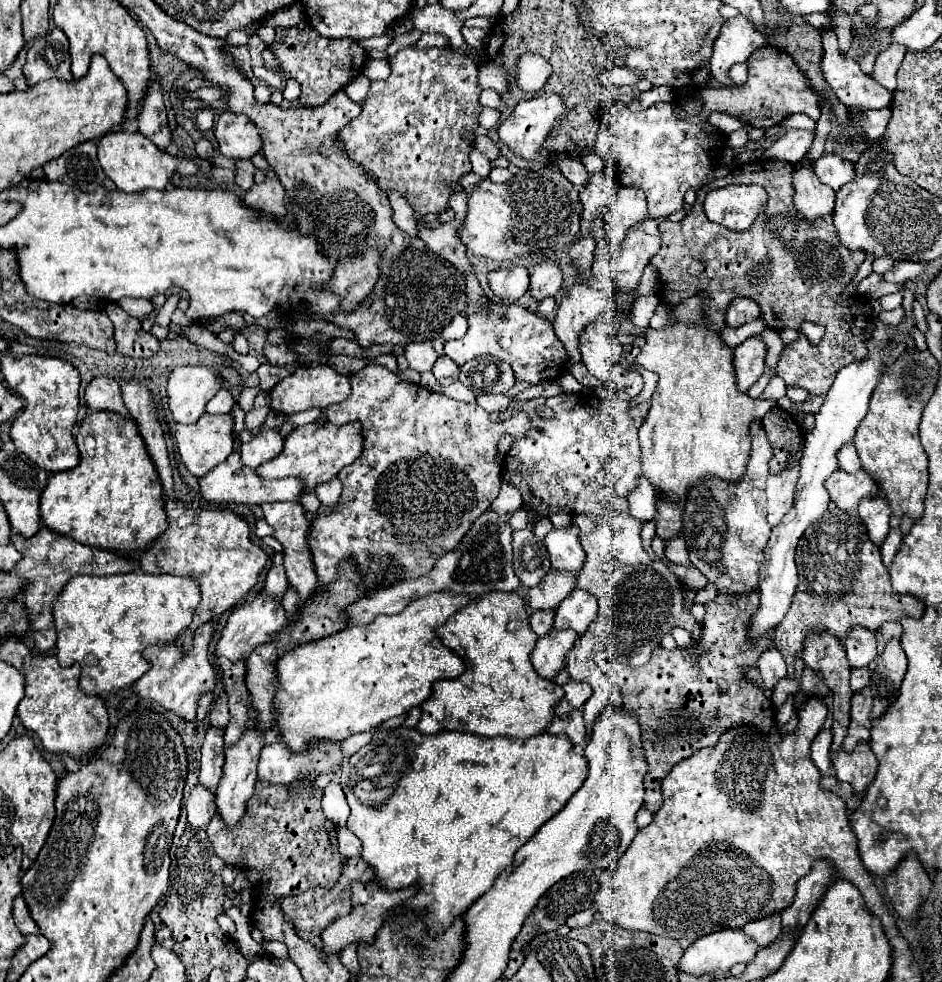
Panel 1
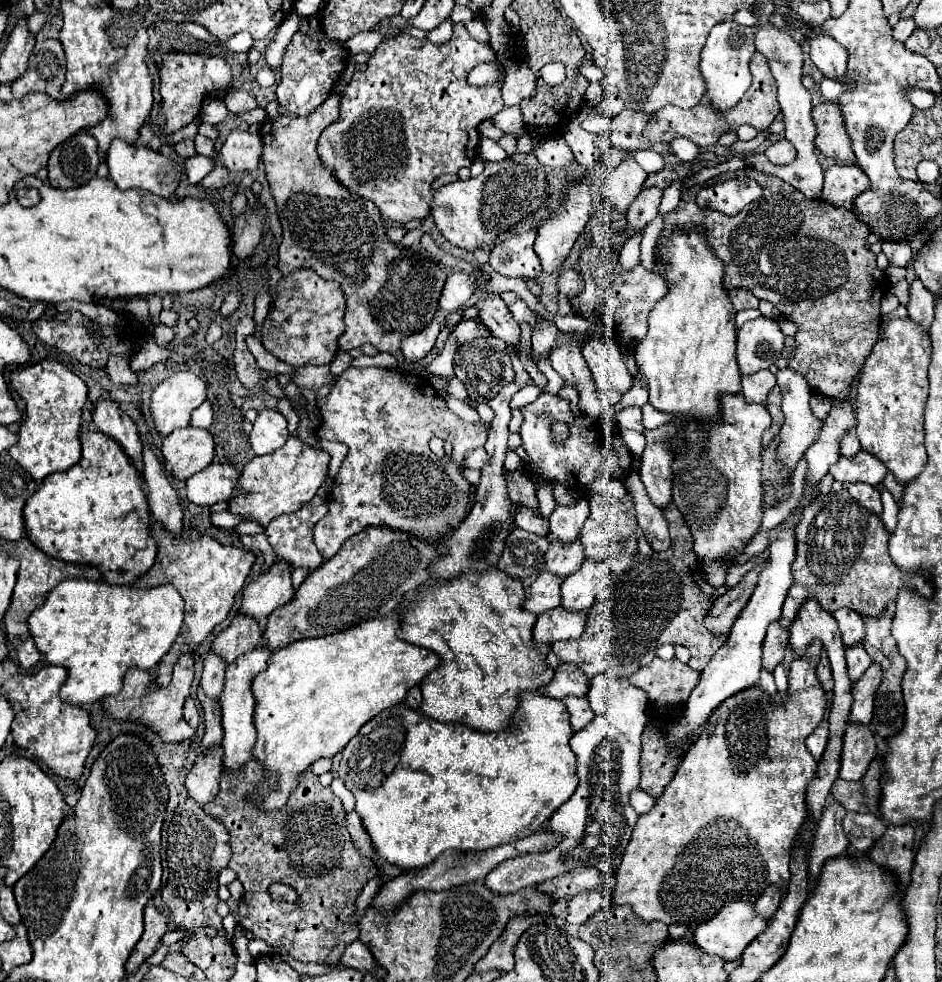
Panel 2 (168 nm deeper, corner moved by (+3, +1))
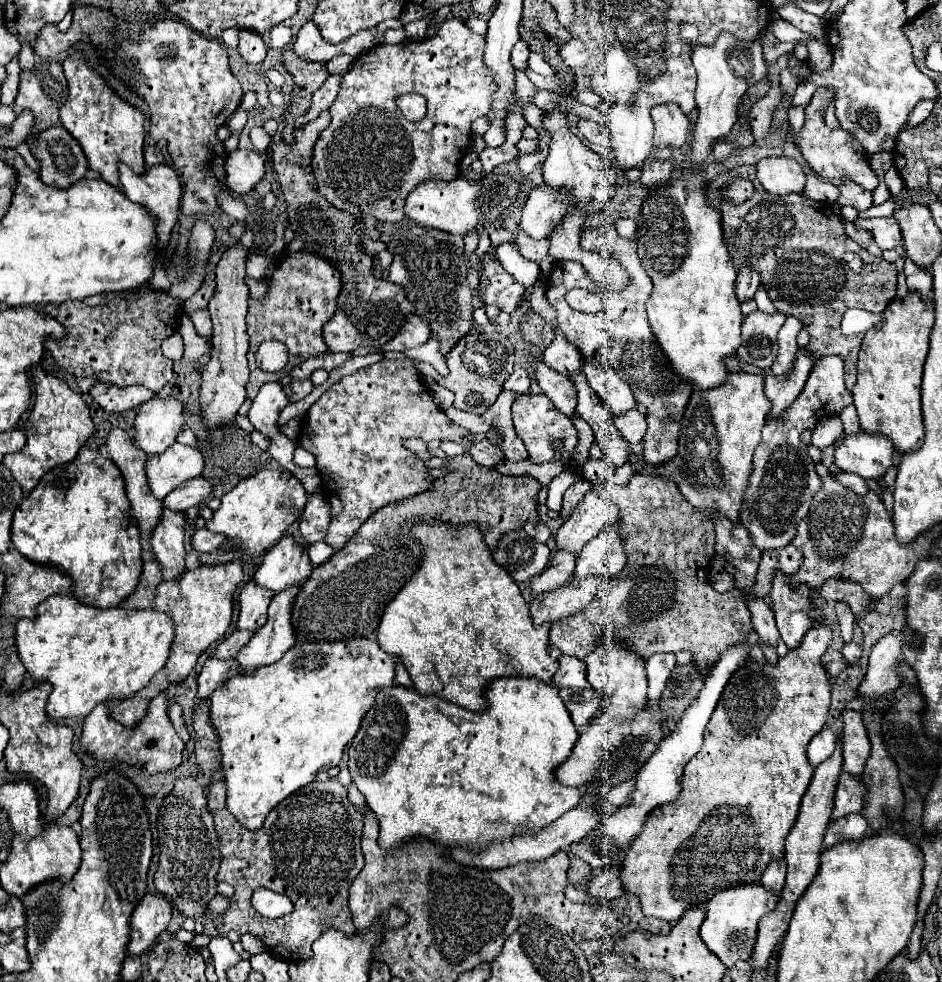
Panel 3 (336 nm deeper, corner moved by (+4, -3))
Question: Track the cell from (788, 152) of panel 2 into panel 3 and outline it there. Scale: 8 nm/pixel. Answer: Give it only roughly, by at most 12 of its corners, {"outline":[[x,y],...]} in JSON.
{"outline":[[768,157],[758,179],[772,195],[802,193],[806,177],[790,157]]}

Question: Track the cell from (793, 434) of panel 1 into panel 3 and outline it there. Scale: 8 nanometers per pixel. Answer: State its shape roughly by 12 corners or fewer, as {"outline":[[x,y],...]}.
{"outline":[[798,351],[794,377],[764,377],[772,403],[768,419],[780,417],[800,395],[814,361]]}

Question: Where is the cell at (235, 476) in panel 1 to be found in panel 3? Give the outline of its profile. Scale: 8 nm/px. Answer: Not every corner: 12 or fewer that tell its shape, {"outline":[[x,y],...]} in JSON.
{"outline":[[186,481],[164,499],[174,511],[204,503],[214,493],[212,481]]}

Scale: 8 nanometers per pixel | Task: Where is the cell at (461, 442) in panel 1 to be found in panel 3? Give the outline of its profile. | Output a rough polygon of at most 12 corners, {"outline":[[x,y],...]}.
{"outline":[[382,359],[306,415],[340,551],[378,509],[432,489],[406,439],[464,447],[416,379]]}

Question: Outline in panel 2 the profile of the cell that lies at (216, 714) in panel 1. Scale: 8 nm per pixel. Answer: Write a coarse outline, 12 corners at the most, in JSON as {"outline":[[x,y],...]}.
{"outline":[[205,655],[201,687],[211,699],[223,691],[227,663]]}

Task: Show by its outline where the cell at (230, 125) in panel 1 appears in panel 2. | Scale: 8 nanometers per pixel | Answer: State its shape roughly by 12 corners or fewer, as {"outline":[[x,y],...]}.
{"outline":[[231,131],[215,161],[231,173],[257,169],[263,141]]}

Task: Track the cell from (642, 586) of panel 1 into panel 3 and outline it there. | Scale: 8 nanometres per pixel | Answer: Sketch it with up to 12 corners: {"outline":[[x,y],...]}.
{"outline":[[662,477],[606,483],[628,563],[550,645],[606,629],[706,673],[752,629],[706,571],[712,521]]}

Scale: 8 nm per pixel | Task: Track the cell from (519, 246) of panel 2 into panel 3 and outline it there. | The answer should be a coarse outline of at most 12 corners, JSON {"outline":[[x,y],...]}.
{"outline":[[534,187],[522,209],[520,229],[548,237],[568,197]]}

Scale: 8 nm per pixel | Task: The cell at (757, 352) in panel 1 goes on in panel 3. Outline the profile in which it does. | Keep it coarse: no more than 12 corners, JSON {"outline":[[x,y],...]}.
{"outline":[[750,313],[738,357],[770,369],[784,315]]}

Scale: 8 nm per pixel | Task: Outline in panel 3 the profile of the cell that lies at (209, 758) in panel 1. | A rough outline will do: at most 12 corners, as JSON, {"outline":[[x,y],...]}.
{"outline":[[208,659],[198,677],[198,701],[234,675],[234,661]]}

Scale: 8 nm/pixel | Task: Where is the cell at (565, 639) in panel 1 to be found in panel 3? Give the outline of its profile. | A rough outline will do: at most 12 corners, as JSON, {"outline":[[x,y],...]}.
{"outline":[[598,577],[542,593],[530,603],[534,625],[552,625],[582,613]]}

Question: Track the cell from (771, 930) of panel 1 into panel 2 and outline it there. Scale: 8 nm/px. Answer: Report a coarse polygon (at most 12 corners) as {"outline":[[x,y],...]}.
{"outline":[[767,889],[755,901],[757,913],[771,919],[783,897],[781,889]]}

